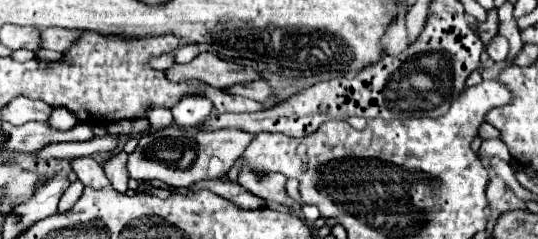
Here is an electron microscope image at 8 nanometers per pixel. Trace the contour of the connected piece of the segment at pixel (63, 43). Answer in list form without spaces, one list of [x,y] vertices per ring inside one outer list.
[[[50,27],[50,29],[42,31],[42,45],[44,45],[44,49],[66,53],[82,35],[84,35],[84,31],[68,31],[68,29],[60,29],[60,27]]]

